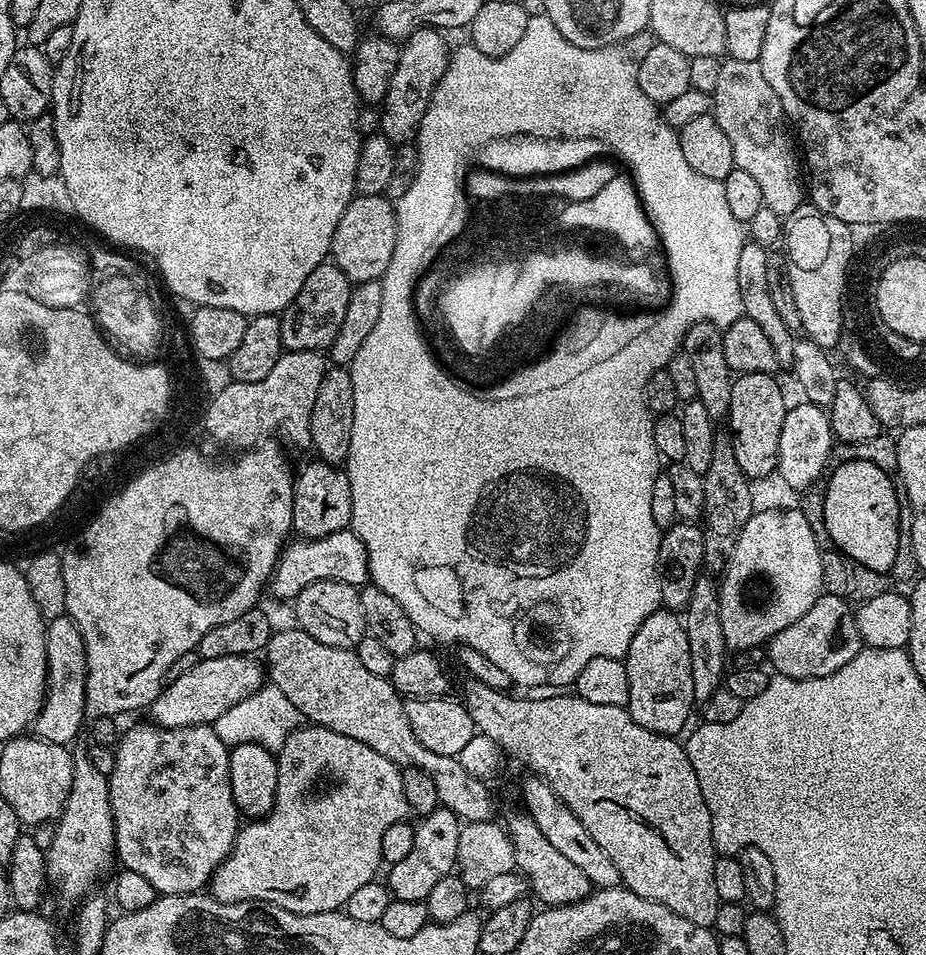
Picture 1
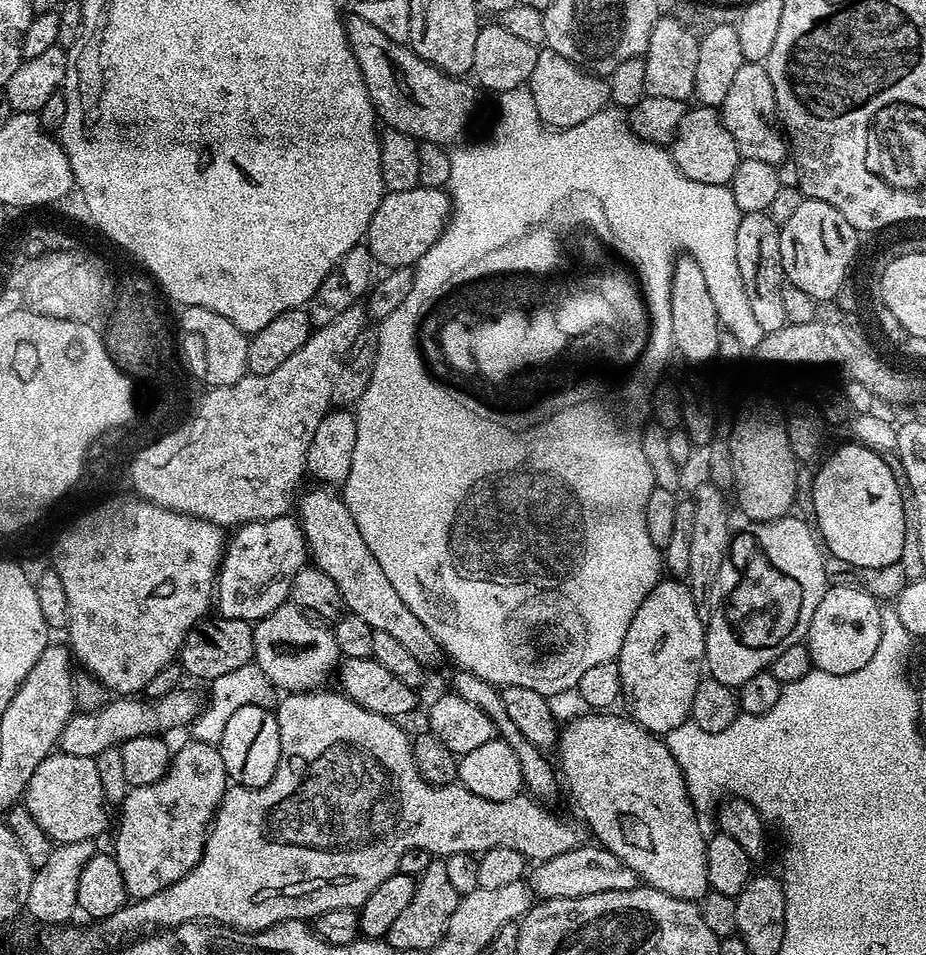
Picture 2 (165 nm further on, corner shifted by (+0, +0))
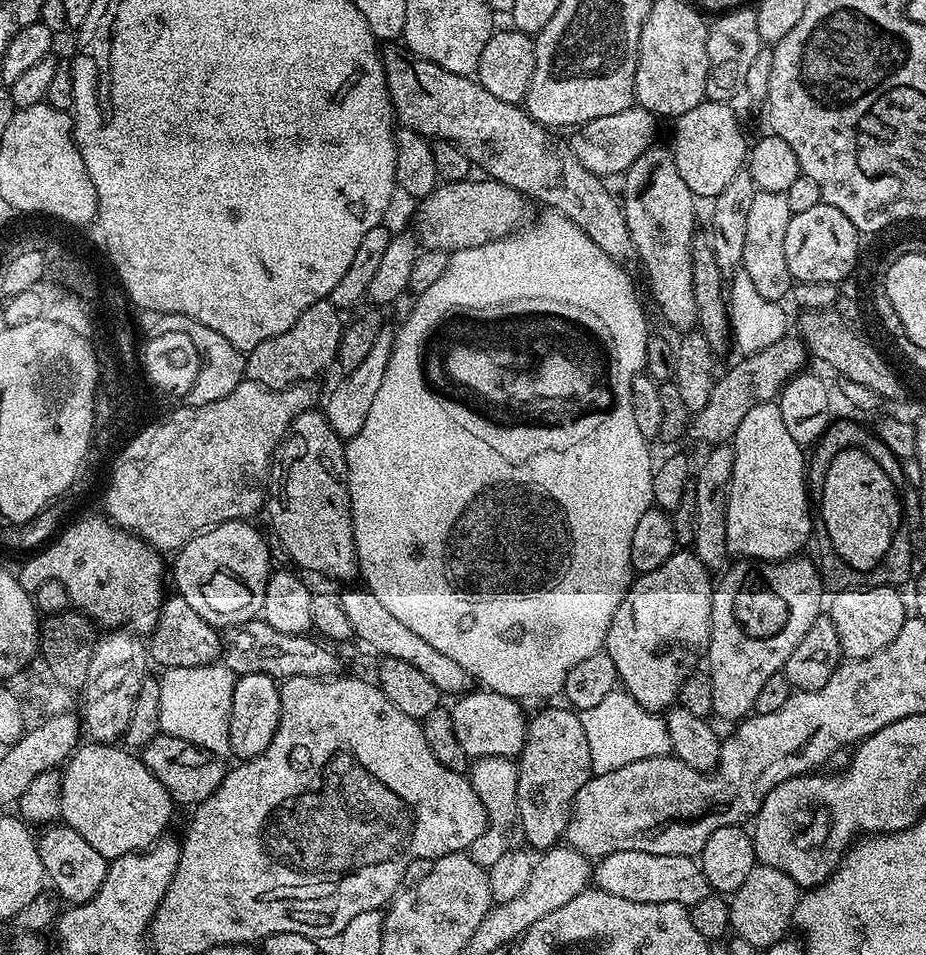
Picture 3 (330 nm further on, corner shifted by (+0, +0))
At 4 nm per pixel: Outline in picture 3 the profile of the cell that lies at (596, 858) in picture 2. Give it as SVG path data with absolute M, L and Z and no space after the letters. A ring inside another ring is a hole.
M618 850L618 854L606 854L595 861L591 883L614 898L627 898L629 902L678 902L691 906L710 895L706 874L691 856L674 854L642 854L642 850Z

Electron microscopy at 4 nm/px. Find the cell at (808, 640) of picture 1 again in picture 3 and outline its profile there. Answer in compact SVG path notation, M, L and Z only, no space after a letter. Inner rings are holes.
M892 586L878 588L851 588L845 592L837 592L831 597L830 615L834 622L834 630L838 632L841 653L849 660L870 658L870 654L878 654L894 638L898 638L898 630L902 630L906 613L904 600L897 589Z

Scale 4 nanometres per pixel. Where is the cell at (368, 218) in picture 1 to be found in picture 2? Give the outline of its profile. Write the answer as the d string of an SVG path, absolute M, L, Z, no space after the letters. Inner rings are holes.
M417 186L410 190L385 191L384 197L378 202L378 210L374 210L374 218L370 218L370 226L366 233L366 246L370 250L373 261L377 265L385 264L383 267L388 270L415 266L422 258L422 254L426 254L426 250L430 250L430 246L434 246L434 242L438 242L451 214L452 202L444 188Z

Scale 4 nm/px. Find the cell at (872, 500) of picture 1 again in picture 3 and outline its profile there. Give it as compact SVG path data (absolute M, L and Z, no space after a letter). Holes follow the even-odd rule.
M845 448L842 454L838 454L838 458L834 458L834 462L830 462L830 466L826 470L826 478L823 484L819 485L820 492L820 516L818 512L818 520L824 523L823 535L834 546L834 550L842 558L842 562L846 562L851 568L857 568L860 572L869 572L874 566L878 566L878 562L882 562L882 558L886 554L886 550L890 550L890 542L894 538L897 528L902 524L901 497L898 495L897 485L893 484L891 478L886 474L886 470L882 470L882 466L878 466L878 462L874 462L874 458L870 458L870 454L866 454L857 448Z

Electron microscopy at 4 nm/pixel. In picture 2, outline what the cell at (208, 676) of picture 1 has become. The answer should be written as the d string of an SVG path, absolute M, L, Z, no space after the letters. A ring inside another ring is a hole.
M176 688L157 700L140 699L144 698L112 698L105 708L97 712L76 712L62 730L59 751L74 754L78 758L95 758L107 748L117 747L128 739L167 734L175 728L187 729L202 707L201 697L199 700L194 693L184 688Z

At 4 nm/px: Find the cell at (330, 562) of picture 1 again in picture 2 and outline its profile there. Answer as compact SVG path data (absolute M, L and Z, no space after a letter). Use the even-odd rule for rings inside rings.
M291 515L242 524L233 532L236 533L233 536L231 533L230 539L225 543L224 556L220 560L220 572L216 576L214 589L214 608L219 615L226 618L255 622L266 618L266 614L274 614L278 606L289 603L295 575L305 568L310 560L308 543L304 540L304 531L300 528L299 519Z

